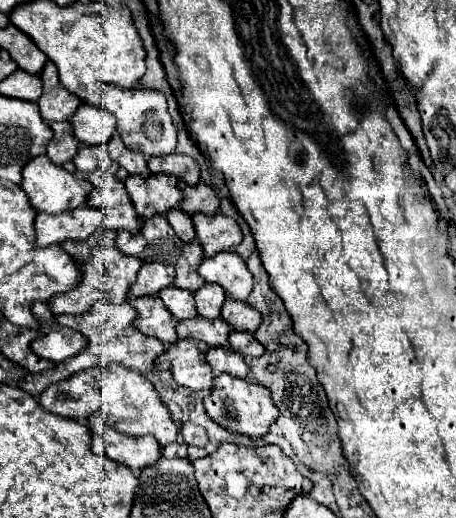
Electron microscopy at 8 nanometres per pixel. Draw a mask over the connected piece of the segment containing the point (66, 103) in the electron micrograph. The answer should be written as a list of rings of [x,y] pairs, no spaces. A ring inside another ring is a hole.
[[[51,60],[43,66],[41,80],[43,80],[43,94],[37,102],[41,118],[57,122],[69,120],[69,116],[73,116],[73,112],[81,106],[81,100],[61,86],[57,78],[57,68]]]

